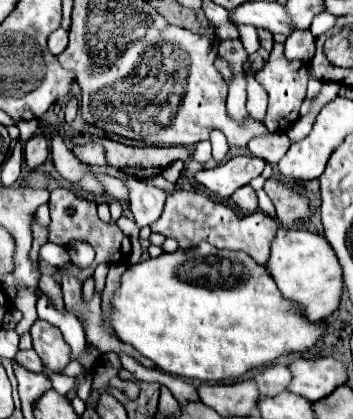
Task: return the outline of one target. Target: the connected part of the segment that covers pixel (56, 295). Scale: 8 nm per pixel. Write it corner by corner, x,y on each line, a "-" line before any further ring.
44,274
42,278
40,278
40,290
50,298
50,302
52,304
58,304
58,310
64,310
64,302
62,302
62,290
60,290
60,284
52,278
52,276
48,276
48,274

